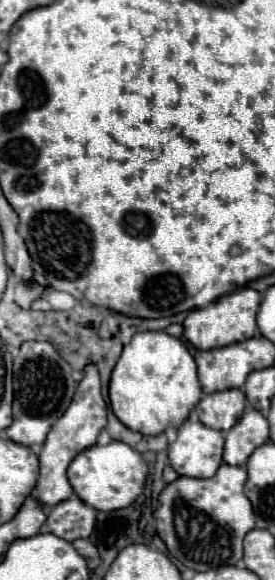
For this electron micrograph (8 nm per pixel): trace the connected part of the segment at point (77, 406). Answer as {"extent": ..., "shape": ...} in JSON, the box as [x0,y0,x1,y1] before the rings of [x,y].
{"extent":[35,365,107,507],"shape":[[[89,365],[85,369],[83,381],[77,385],[77,391],[75,391],[75,397],[73,397],[69,409],[51,427],[51,431],[43,443],[43,451],[39,455],[41,473],[39,473],[39,481],[37,481],[37,489],[35,489],[35,499],[43,507],[53,507],[53,505],[69,499],[75,493],[71,483],[67,481],[67,467],[77,453],[81,453],[97,443],[97,435],[101,433],[101,429],[105,425],[107,425],[107,403],[101,395],[99,373],[97,373],[95,365]]]}

